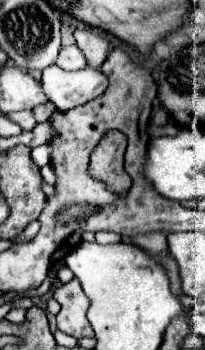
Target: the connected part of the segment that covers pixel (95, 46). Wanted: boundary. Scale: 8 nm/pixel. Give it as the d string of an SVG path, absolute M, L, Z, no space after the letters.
M79 25L75 29L75 39L77 39L77 47L85 53L89 67L99 69L109 53L109 41L103 35L103 31L89 25Z

